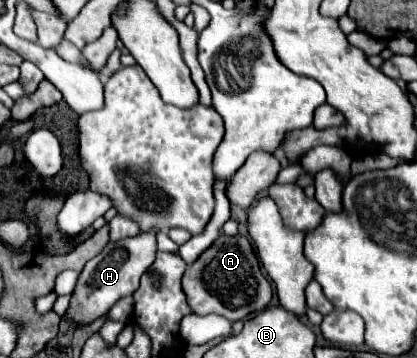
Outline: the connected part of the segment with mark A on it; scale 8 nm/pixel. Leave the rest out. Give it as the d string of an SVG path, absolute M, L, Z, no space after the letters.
M220 234L218 240L186 268L182 286L196 314L220 314L232 322L264 310L272 300L270 282L264 278L252 242L246 236Z

